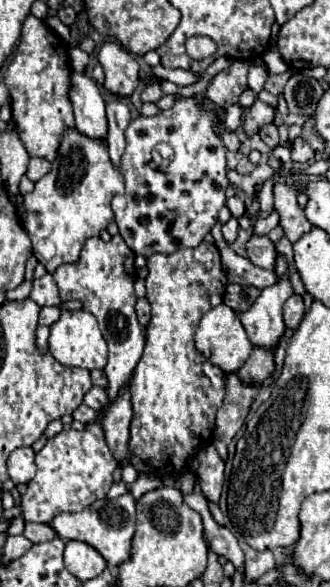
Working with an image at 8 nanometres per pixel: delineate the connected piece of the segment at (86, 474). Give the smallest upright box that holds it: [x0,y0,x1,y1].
[20,423,116,523]

